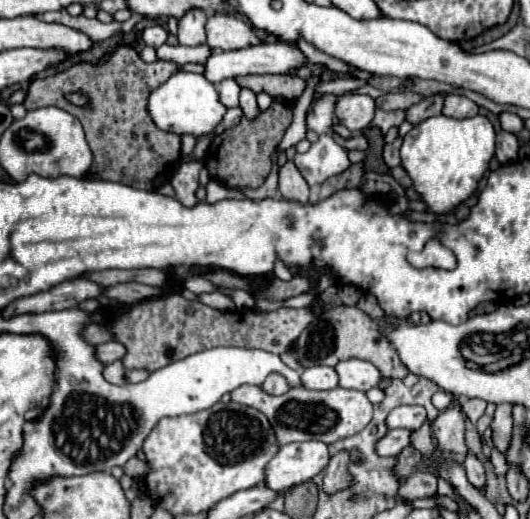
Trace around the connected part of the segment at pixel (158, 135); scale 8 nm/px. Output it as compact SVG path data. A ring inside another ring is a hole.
M123 45L117 47L117 51L105 65L75 63L69 69L55 73L53 77L35 79L29 85L29 95L23 105L29 111L55 105L81 121L87 135L87 143L93 151L93 165L87 171L85 179L115 181L147 191L159 189L173 177L175 169L181 163L181 137L159 129L151 121L147 97L159 85L163 85L163 81L167 81L177 69L179 65L171 61L145 63L133 47ZM73 89L85 91L89 95L91 107L75 107L67 103L65 93Z

